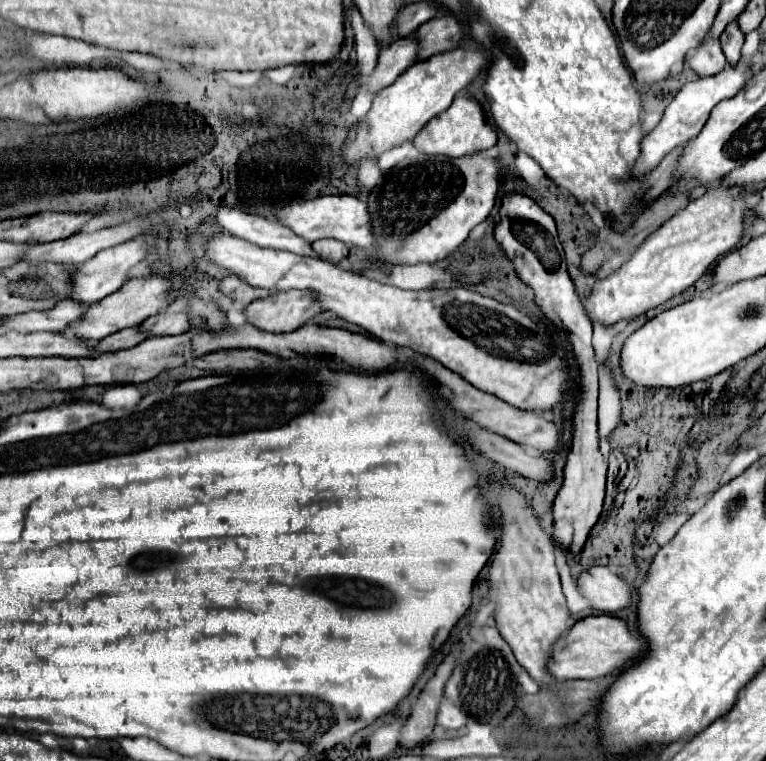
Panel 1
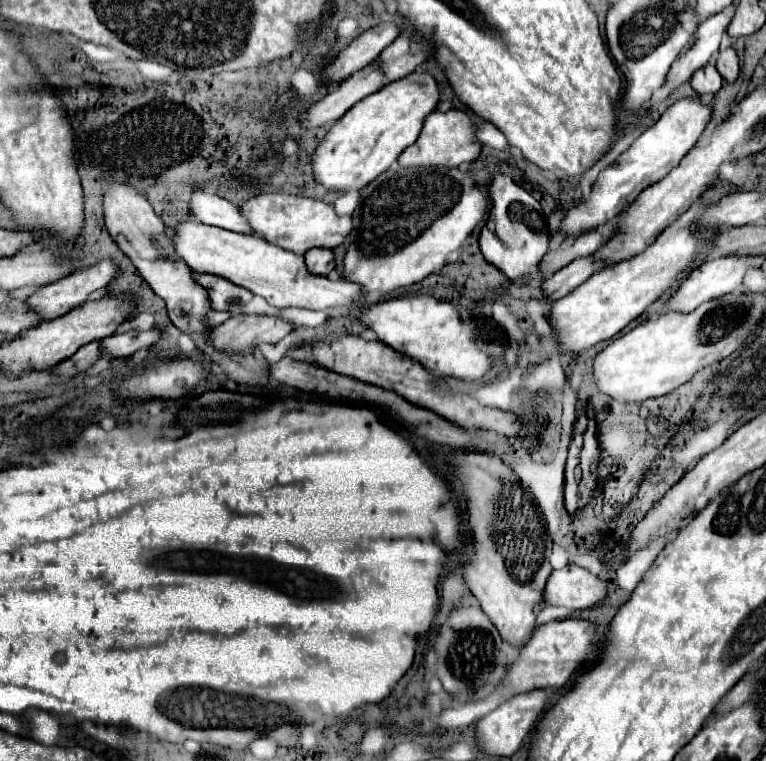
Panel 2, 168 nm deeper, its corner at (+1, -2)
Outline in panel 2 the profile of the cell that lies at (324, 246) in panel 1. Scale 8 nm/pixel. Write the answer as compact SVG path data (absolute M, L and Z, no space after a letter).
M309 249L305 253L305 265L309 267L309 273L329 275L335 269L333 251L331 249Z

